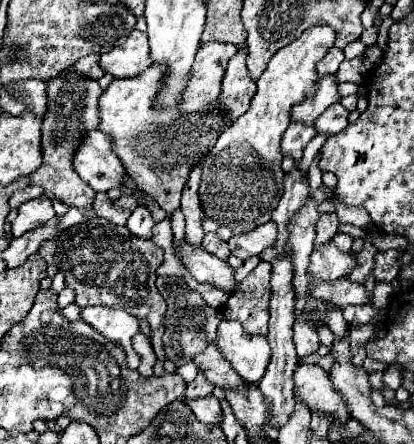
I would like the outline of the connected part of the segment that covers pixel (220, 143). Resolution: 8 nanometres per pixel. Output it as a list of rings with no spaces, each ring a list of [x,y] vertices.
[[[318,24],[278,50],[256,80],[258,88],[248,112],[218,136],[212,152],[206,156],[200,182],[202,208],[208,218],[218,220],[220,226],[228,226],[234,234],[248,232],[268,222],[272,210],[278,206],[284,182],[280,138],[290,124],[290,108],[316,92],[316,64],[328,54],[334,40],[336,32],[328,24]]]

